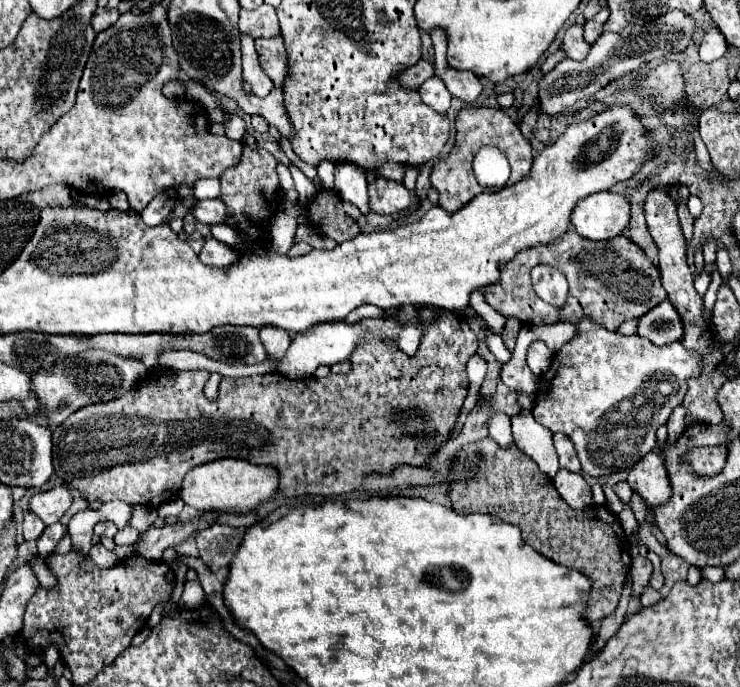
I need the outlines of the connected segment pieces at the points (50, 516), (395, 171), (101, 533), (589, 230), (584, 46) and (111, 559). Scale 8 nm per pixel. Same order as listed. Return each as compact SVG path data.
M60 485L50 491L36 493L30 499L30 511L36 517L40 517L46 525L52 525L52 523L60 521L60 517L70 507L70 503L72 503L72 495L68 493L68 487Z
M382 163L380 167L376 167L376 173L384 179L392 179L392 181L402 181L404 177L404 167L398 163Z
M102 521L102 523L98 523L98 525L94 527L94 535L96 535L96 537L114 537L116 531L118 531L118 527L116 527L116 523L112 523L112 521Z
M600 191L582 199L572 213L572 225L578 235L592 241L608 241L618 237L630 223L630 203L624 195Z
M572 25L566 35L564 35L564 41L562 41L562 49L566 51L566 55L574 61L584 61L588 51L590 51L590 45L582 39L582 25Z
M94 545L90 551L90 559L100 569L108 569L108 567L114 567L118 563L118 557L112 551L108 551L104 545Z

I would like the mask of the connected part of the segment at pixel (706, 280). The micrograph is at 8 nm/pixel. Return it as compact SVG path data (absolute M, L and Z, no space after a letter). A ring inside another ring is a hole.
M704 269L702 273L696 273L696 275L694 275L694 281L696 281L696 291L698 291L700 295L704 295L704 293L706 293L706 289L710 287L712 277L710 277L710 273Z

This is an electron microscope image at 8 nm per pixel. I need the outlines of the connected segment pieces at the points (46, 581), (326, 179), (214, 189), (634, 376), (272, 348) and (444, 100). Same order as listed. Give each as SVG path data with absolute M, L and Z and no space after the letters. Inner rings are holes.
M34 556L32 563L36 563L36 573L40 575L40 585L42 585L46 591L52 591L52 587L58 587L56 575L52 575L52 571L46 569L45 564L40 557Z
M330 159L320 161L320 165L316 167L318 177L320 177L320 181L322 181L322 187L324 187L324 189L332 189L332 175L334 175L332 167L334 167L334 161L330 161Z
M200 179L196 183L196 197L198 199L206 199L206 197L216 199L216 197L220 197L220 183L218 183L218 179Z
M582 317L576 335L554 355L550 369L540 377L538 403L532 415L552 433L566 433L578 451L582 471L592 477L630 469L654 449L656 429L682 403L687 379L698 375L700 357L678 349L678 343L656 347L638 335L620 335ZM588 423L592 423L592 455L588 455Z
M264 325L264 327L260 327L260 341L262 341L264 349L266 349L270 355L280 357L280 355L284 355L284 351L288 349L290 333L284 331L282 327Z
M432 77L432 79L424 81L422 87L418 89L418 93L428 107L432 107L436 111L448 111L452 95L440 77Z

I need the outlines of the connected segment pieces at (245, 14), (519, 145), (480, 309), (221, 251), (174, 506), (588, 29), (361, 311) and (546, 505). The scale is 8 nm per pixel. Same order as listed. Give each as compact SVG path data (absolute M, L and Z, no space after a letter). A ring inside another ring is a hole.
M262 3L254 11L240 11L238 25L240 25L240 33L248 33L254 39L280 33L276 11L274 11L274 7L270 7L266 3Z
M466 105L462 107L462 111L456 117L456 145L452 149L452 153L448 155L448 159L438 161L432 171L430 171L430 183L434 189L438 189L440 193L440 207L446 211L458 211L460 207L464 207L472 197L476 197L478 193L488 191L486 187L478 185L474 173L472 173L472 159L478 153L480 147L484 145L496 145L510 161L512 173L508 181L518 181L522 177L528 175L530 167L532 167L532 147L530 143L522 137L518 125L502 111L502 109L490 109L490 107L472 107Z
M476 291L476 295L472 295L470 305L472 305L472 307L476 309L476 313L484 319L484 323L488 325L488 329L490 329L492 333L500 333L500 331L502 331L506 319L504 319L498 311L494 311L494 309L484 301L484 297L482 297L480 291Z
M206 239L202 253L200 253L200 261L208 267L228 267L232 263L236 263L240 259L240 253L216 239Z
M176 497L176 499L172 499L172 501L166 501L166 503L162 503L162 505L158 507L158 517L160 517L160 519L178 517L178 513L182 511L182 507L184 507L184 501L182 501L180 497Z
M600 9L592 19L584 23L584 39L588 43L594 43L600 37L600 27L608 21L608 9Z
M362 305L352 311L345 319L347 323L354 323L358 319L362 318L379 318L385 316L386 311L375 305Z
M482 439L476 443L466 445L456 461L454 467L460 467L472 451L484 451L488 463L484 463L484 471L472 479L472 483L464 483L464 487L448 487L452 509L456 513L490 513L498 519L518 525L522 537L530 547L534 547L544 557L582 571L594 583L588 599L586 617L590 623L598 623L600 619L608 617L622 595L622 585L630 571L630 545L626 533L622 529L620 519L608 511L606 505L592 505L586 509L572 509L554 489L554 483L548 475L544 475L528 455L516 451L516 445L502 449L492 439Z

